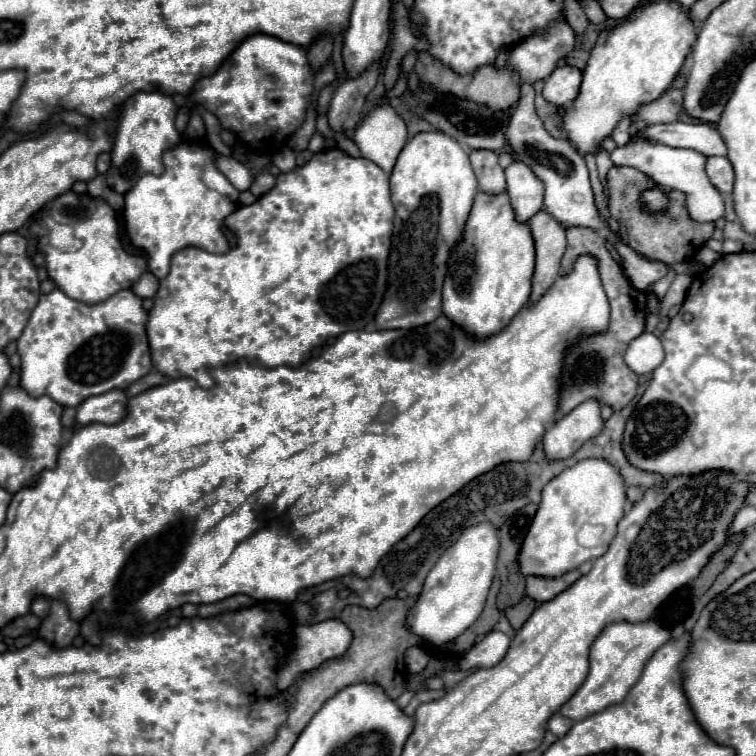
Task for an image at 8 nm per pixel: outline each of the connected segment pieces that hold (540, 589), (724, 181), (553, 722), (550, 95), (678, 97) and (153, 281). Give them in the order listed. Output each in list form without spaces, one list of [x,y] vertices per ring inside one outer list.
[[[571,570],[571,572],[563,574],[561,578],[553,578],[553,580],[529,576],[527,578],[527,596],[537,602],[547,602],[547,600],[555,598],[557,594],[561,594],[563,590],[567,590],[579,578],[581,578],[579,570]]]
[[[709,156],[707,158],[707,176],[717,186],[719,192],[731,192],[735,182],[735,172],[731,162],[725,156]]]
[[[553,714],[551,718],[549,718],[549,722],[547,722],[547,728],[555,734],[555,736],[563,736],[563,734],[567,734],[567,730],[571,728],[571,724],[573,724],[573,720],[571,718],[565,718],[563,714]]]
[[[561,66],[545,80],[543,98],[549,104],[563,108],[565,104],[577,98],[579,86],[581,86],[581,70],[575,66]]]
[[[669,90],[661,98],[657,98],[655,102],[643,104],[639,108],[637,116],[633,118],[635,122],[631,124],[631,134],[635,134],[635,130],[645,124],[663,124],[663,122],[677,120],[677,116],[681,112],[681,102],[683,102],[683,92]]]
[[[145,272],[137,282],[131,284],[131,290],[139,298],[153,298],[155,292],[157,292],[157,288],[159,288],[159,280],[151,272]]]

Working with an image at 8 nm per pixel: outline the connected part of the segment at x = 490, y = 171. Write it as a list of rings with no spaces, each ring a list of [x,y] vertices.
[[[473,150],[469,154],[473,172],[479,182],[479,190],[489,196],[505,192],[505,174],[497,162],[497,154],[491,150]]]

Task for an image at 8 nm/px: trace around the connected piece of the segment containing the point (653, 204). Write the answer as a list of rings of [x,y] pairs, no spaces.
[[[659,190],[641,192],[641,202],[647,210],[655,210],[655,212],[663,212],[667,208],[667,198]]]

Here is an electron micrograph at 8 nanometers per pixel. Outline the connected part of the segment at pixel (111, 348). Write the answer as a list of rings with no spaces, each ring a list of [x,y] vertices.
[[[53,288],[39,298],[17,340],[17,352],[21,356],[19,386],[31,398],[47,394],[57,404],[69,408],[79,406],[89,396],[127,388],[151,370],[145,322],[147,312],[143,310],[143,302],[131,290],[121,290],[97,304],[85,304],[69,298],[61,288]]]

